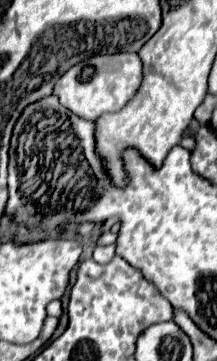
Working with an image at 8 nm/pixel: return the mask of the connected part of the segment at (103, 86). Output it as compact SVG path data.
M118 52L110 56L92 56L86 62L72 66L64 76L60 76L52 94L58 96L58 102L84 120L96 120L100 114L118 112L124 104L136 94L136 88L142 82L142 64L138 54Z

